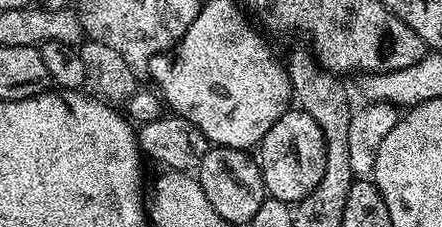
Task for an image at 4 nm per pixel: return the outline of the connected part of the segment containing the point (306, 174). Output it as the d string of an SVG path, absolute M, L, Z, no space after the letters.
M288 110L264 134L262 143L257 145L256 159L262 169L262 181L269 199L279 200L291 206L316 190L316 182L324 174L324 134L316 126L316 118L301 110Z

